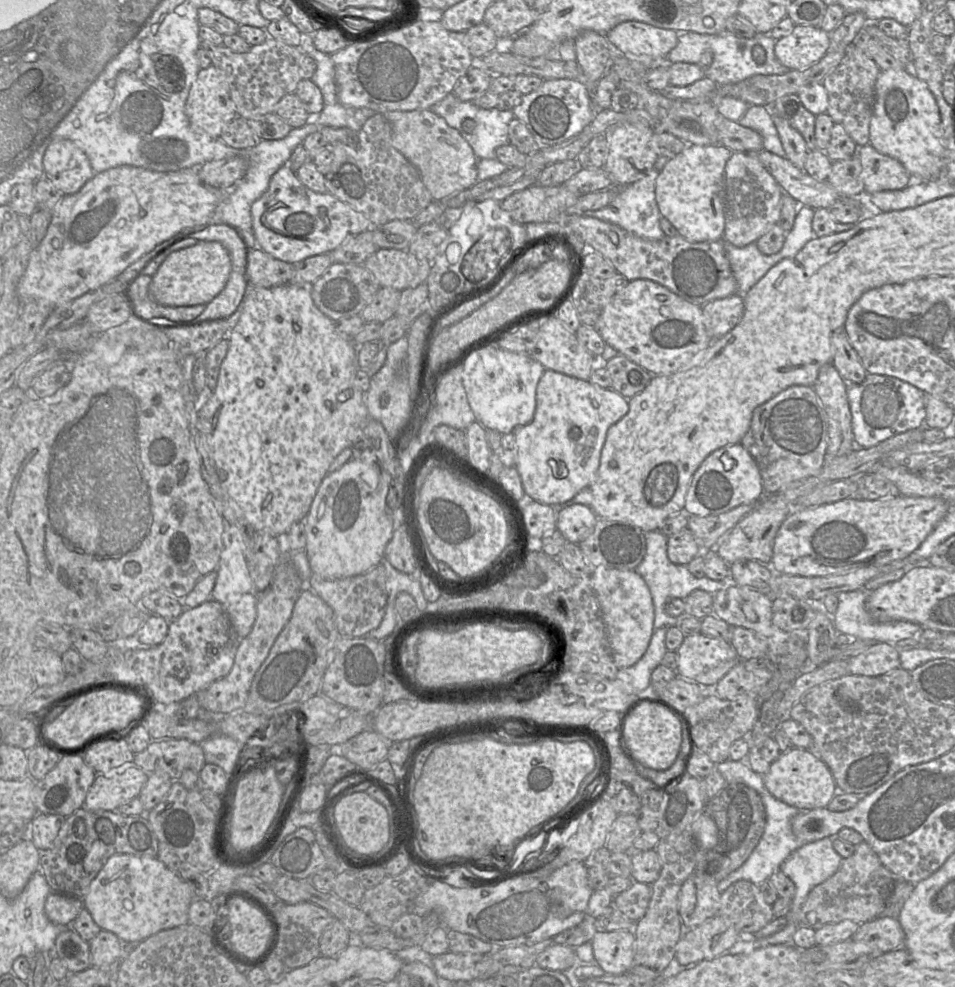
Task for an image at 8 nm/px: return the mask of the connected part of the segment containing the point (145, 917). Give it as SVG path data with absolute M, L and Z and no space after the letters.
M115 854L93 879L82 901L102 930L114 933L126 945L136 945L162 930L187 924L194 894L157 857Z

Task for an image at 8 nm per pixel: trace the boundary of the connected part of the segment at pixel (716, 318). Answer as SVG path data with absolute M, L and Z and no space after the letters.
M733 294L702 305L704 325L712 338L718 338L732 330L744 314L743 295Z

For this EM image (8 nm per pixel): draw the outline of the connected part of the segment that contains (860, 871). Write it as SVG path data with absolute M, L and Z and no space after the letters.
M867 842L855 845L856 850L850 857L842 858L836 873L825 882L814 887L806 901L797 912L791 912L780 918L775 918L758 931L753 938L763 939L782 931L793 923L798 928L818 929L826 924L836 924L844 920L853 921L859 925L872 921L886 910L889 898L894 891L897 878L880 861L878 855Z

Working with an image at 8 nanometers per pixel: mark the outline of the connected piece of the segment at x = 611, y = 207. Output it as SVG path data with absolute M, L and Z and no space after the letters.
M660 156L656 160L653 169L642 179L625 185L619 186L618 192L613 200L604 208L599 210L585 210L577 213L587 217L597 218L615 224L624 230L644 239L660 240L665 236L665 233L660 227L661 213L659 211L655 197L655 182L658 173L669 158Z

